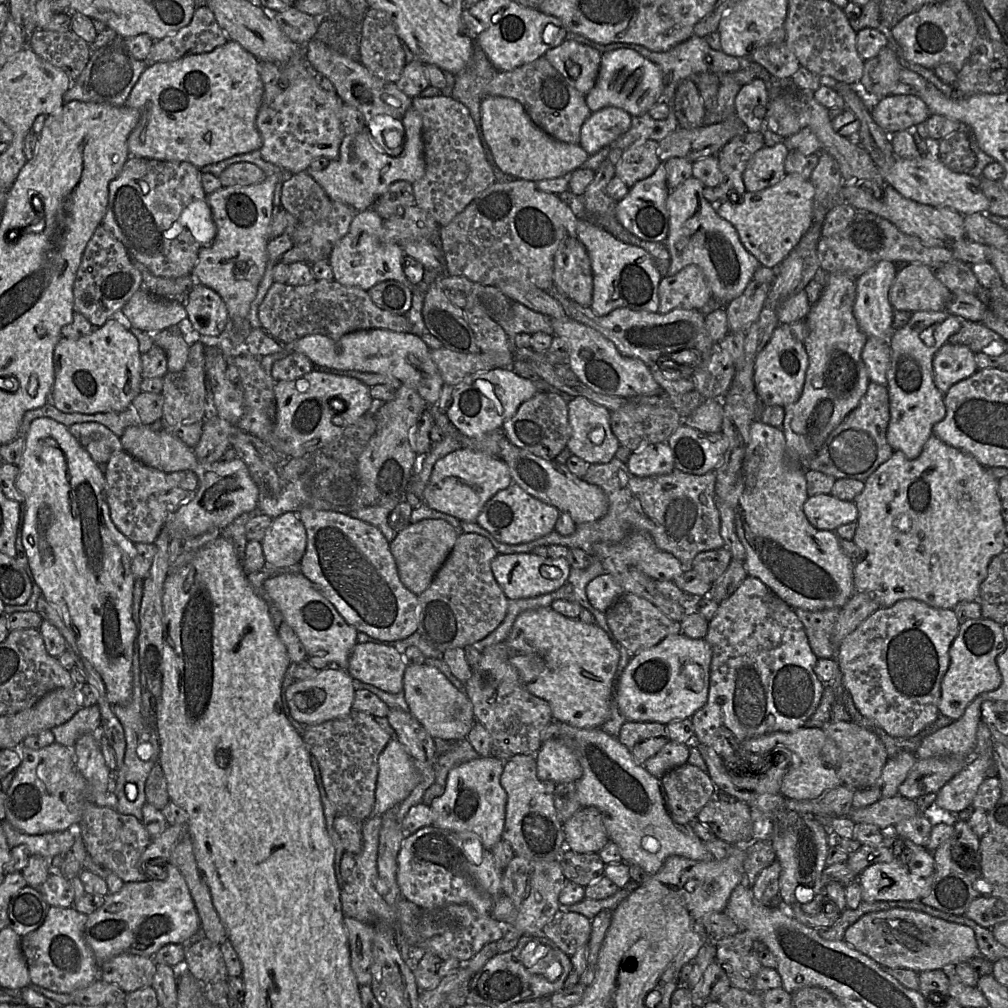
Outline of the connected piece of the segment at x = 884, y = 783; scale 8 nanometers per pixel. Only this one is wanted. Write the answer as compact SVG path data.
M901 752L889 758L875 786L880 789L882 799L898 795L899 786L905 781L918 758L915 753Z

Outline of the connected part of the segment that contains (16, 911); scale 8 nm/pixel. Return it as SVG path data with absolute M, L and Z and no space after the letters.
M26 886L10 900L9 927L22 938L43 924L48 908L39 888Z

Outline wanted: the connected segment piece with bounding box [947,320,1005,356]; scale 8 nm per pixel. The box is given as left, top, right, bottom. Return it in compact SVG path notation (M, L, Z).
M962 320L960 330L949 337L947 343L961 344L970 348L972 352L985 353L986 345L990 341L996 341L999 344L998 349L988 350L987 354L991 356L999 356L1004 352L1003 344L1005 342L1000 339L999 334L987 328L981 322L972 322L970 320Z

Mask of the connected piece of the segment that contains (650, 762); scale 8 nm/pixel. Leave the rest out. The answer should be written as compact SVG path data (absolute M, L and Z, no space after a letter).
M669 741L659 752L648 759L644 768L654 777L661 779L669 770L687 763L689 744Z

